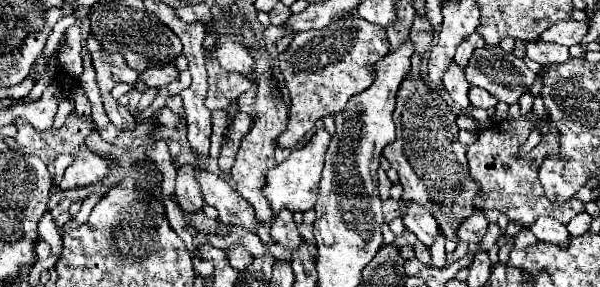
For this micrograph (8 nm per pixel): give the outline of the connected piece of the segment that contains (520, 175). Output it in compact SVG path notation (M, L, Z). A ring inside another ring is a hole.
M534 109L528 115L520 115L518 119L502 121L496 127L490 127L486 131L478 133L476 143L468 147L468 165L472 177L482 185L480 193L474 197L476 209L498 209L506 213L508 221L520 223L522 227L530 229L534 221L542 215L558 219L562 225L568 225L570 219L584 211L582 201L566 201L562 205L550 203L544 195L544 187L538 179L538 167L546 157L552 157L558 153L558 141L560 131L556 131L556 125L550 117L540 119ZM532 127L538 127L540 131L540 143L526 155L518 155L518 149L528 139Z

